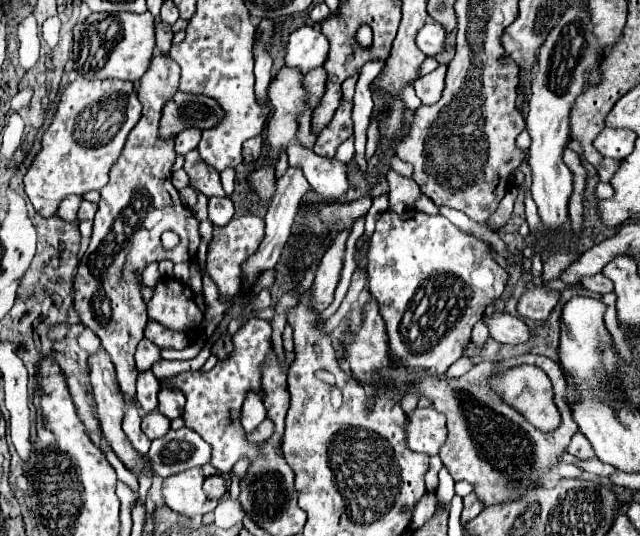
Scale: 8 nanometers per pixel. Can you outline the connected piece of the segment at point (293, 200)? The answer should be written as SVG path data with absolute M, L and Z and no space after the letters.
M288 167L286 175L278 179L276 197L272 199L272 203L268 207L268 213L264 217L264 221L266 221L266 237L264 237L260 249L256 251L256 255L252 255L252 259L248 259L248 263L244 263L244 285L252 285L260 273L276 267L276 263L280 261L280 257L284 253L284 247L286 247L286 243L288 243L288 239L292 235L292 225L294 225L294 217L296 217L300 199L308 191L310 191L310 187L308 187L308 181L302 175L300 167Z

